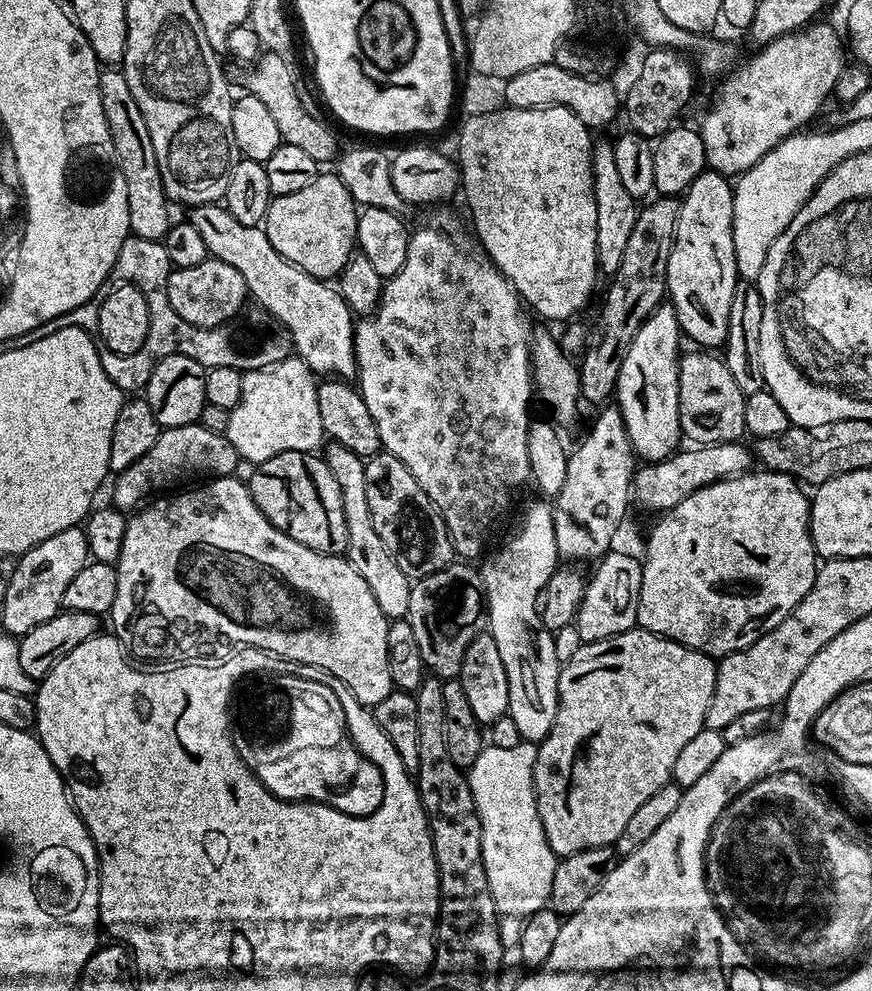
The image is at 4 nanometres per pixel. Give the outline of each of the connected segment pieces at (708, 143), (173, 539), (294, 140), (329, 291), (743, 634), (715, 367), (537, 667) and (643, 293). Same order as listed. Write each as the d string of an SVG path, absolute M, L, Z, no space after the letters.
M813 22L798 32L788 32L778 39L755 49L748 64L740 64L720 84L716 92L716 101L708 108L704 121L698 124L702 142L706 146L708 168L713 172L722 172L729 178L739 177L741 172L752 168L766 153L774 150L786 139L801 131L816 116L816 111L824 104L827 96L836 91L838 74L846 67L846 44L828 24Z
M233 475L217 476L207 482L209 484L204 484L201 488L192 488L189 492L178 493L177 496L161 495L159 498L145 503L143 507L128 516L126 538L122 538L122 555L114 561L118 574L118 594L122 594L122 592L124 594L164 592L164 602L174 600L176 604L180 604L180 618L182 618L182 622L186 620L186 624L182 624L182 632L186 632L186 634L182 634L182 636L184 636L184 644L188 644L188 648L198 646L200 640L212 642L215 637L227 640L236 639L239 640L238 645L242 648L260 648L264 652L271 652L273 656L279 656L281 660L292 660L295 664L318 666L322 670L334 674L334 678L338 678L338 682L342 682L346 686L346 690L350 690L350 694L354 694L354 698L358 698L358 702L365 708L372 708L378 702L382 702L382 698L386 698L386 694L390 694L394 690L390 678L390 662L386 662L386 630L390 621L384 617L382 610L378 610L378 602L374 602L374 594L370 594L370 586L366 586L366 582L359 576L358 570L354 570L352 563L344 556L327 556L321 552L310 550L306 546L302 546L302 542L294 542L294 538L290 538L285 532L275 528L262 514L262 510L258 510L258 506L254 506L254 498L250 498L247 483L236 480Z
M264 52L255 64L247 69L244 76L243 91L247 95L258 98L258 102L266 105L266 110L270 110L270 115L278 126L278 134L283 143L290 146L299 146L310 158L318 162L335 161L338 156L338 147L336 148L336 136L319 120L316 116L311 116L304 109L304 104L300 101L300 92L296 89L296 76L293 65L282 62L278 54L273 52Z
M219 203L197 204L189 212L192 213L186 216L187 223L198 229L206 242L209 257L226 262L226 266L234 266L234 270L242 274L249 297L282 322L292 339L295 355L311 372L351 381L356 375L356 324L340 291L282 258L282 254L274 250L263 227L242 226L238 218Z
M749 470L742 476L731 476L729 480L719 480L710 486L702 486L702 490L694 490L694 494L690 494L690 498L682 498L682 502L678 502L678 506L674 506L657 519L660 521L653 526L652 533L648 536L648 545L644 548L644 556L642 555L644 566L642 590L638 598L638 614L636 615L636 623L639 627L656 636L665 636L668 640L684 644L687 648L693 648L695 652L705 652L707 656L719 658L758 642L758 638L762 638L762 634L774 630L774 626L778 626L778 622L782 622L782 618L786 618L786 614L790 614L790 610L794 610L794 606L798 606L798 602L802 602L802 598L806 598L806 590L810 590L810 586L814 586L818 567L816 547L808 529L810 522L809 493L803 492L805 489L802 487L801 481L794 476L767 470L756 471Z
M706 350L692 351L696 352L685 351L679 362L681 435L697 447L735 443L745 435L746 396L719 355Z
M536 498L525 510L516 533L478 568L486 605L486 628L498 646L502 667L506 670L510 690L508 716L514 718L514 726L518 726L524 742L546 739L558 714L562 659L556 653L557 637L543 625L538 611L548 579L557 569L552 504L544 498Z
M660 196L648 203L640 208L638 218L634 222L634 230L626 241L622 263L607 281L608 293L604 296L604 305L601 306L600 317L596 320L596 329L593 332L591 329L590 339L578 360L580 399L585 405L603 405L607 401L604 399L607 396L609 399L615 393L616 379L622 370L626 350L630 350L630 342L634 342L634 334L638 334L642 322L650 318L656 307L666 300L668 263L676 237L680 200L674 196Z

